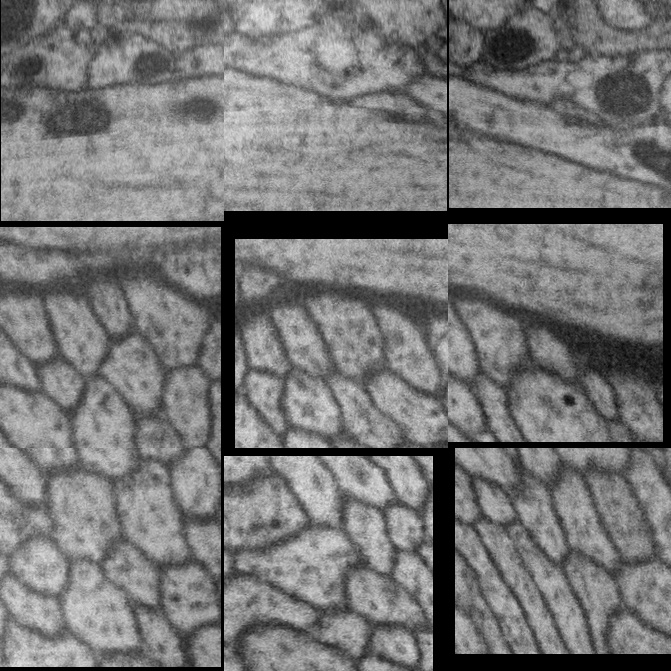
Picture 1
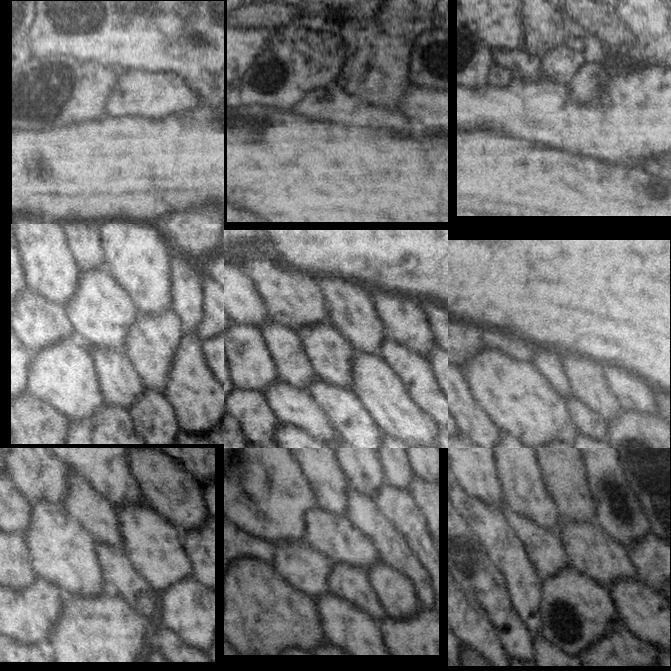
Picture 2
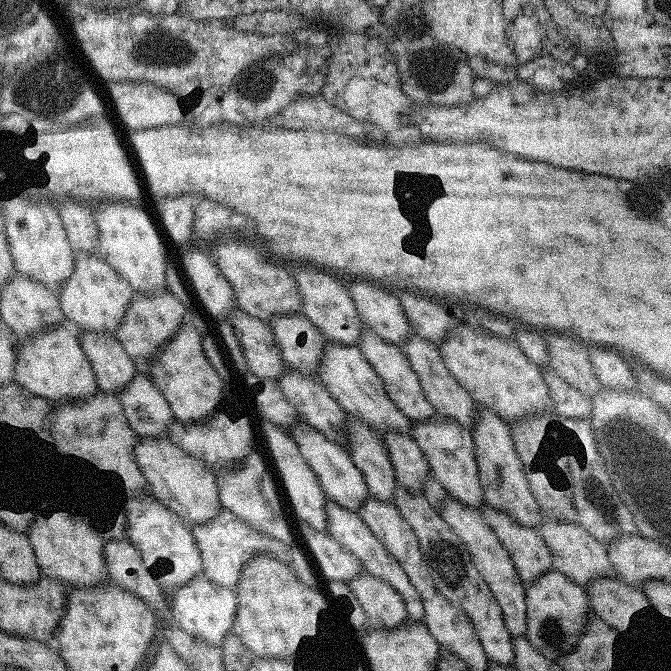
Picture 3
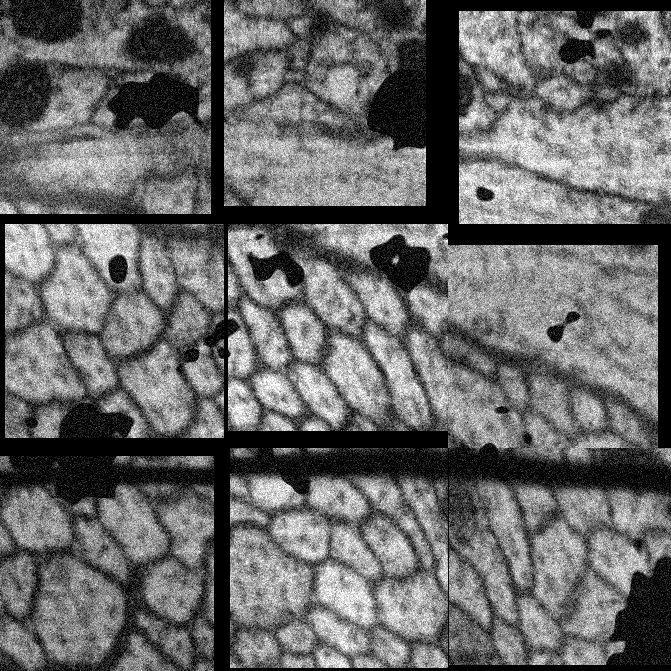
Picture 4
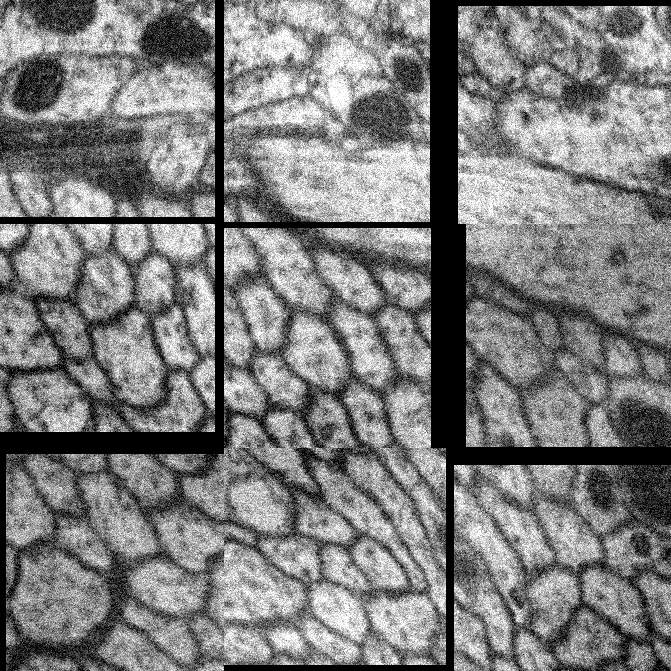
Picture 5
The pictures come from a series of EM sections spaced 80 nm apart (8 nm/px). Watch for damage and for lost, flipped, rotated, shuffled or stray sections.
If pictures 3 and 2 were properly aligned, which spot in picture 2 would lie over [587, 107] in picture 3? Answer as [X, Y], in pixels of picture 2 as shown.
[600, 96]

